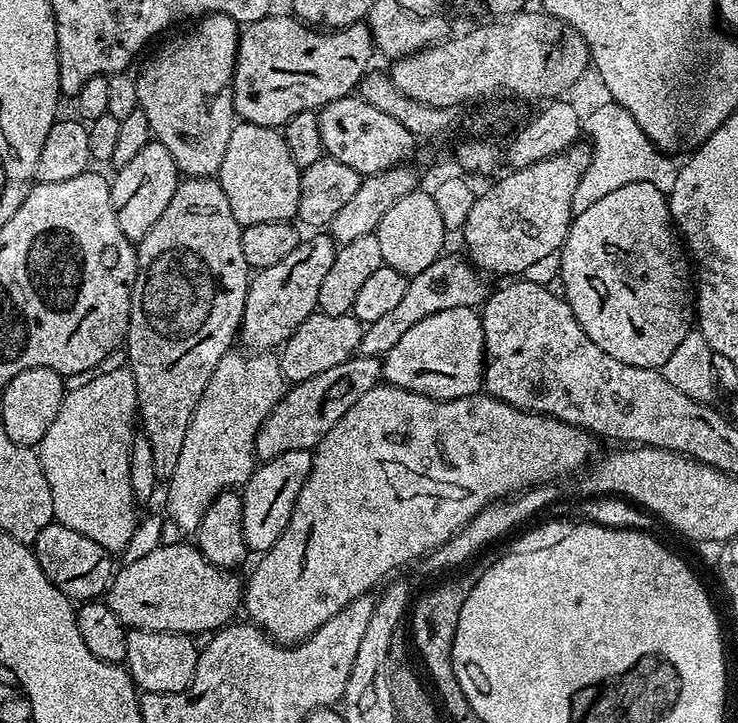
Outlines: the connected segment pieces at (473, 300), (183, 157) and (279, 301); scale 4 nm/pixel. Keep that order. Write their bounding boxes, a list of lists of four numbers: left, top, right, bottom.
[[359,254,490,358],[136,12,241,177],[238,234,337,349]]

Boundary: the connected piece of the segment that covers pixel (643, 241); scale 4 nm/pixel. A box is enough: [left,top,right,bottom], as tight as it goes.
[558,182,694,369]

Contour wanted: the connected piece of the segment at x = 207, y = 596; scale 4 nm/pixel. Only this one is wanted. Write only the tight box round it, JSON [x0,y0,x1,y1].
[106,542,242,634]

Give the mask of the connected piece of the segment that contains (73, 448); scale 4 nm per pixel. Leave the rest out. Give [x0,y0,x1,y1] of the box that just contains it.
[38,366,138,552]

